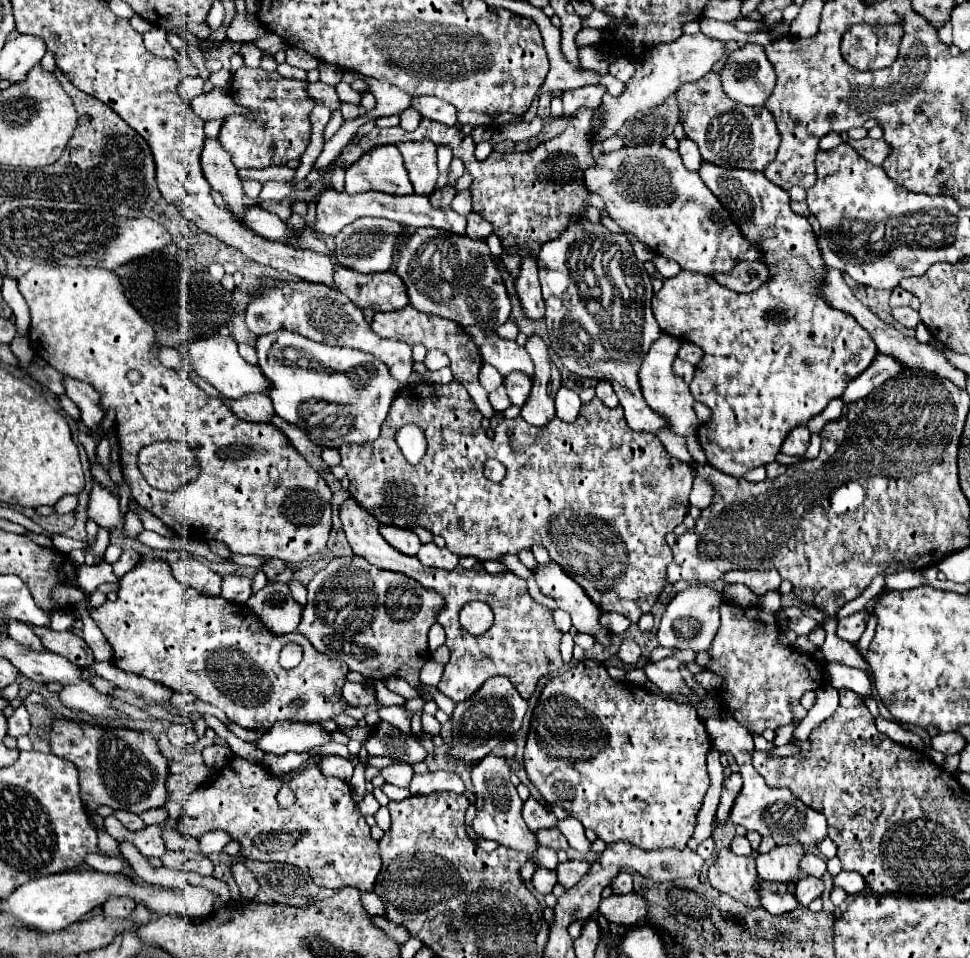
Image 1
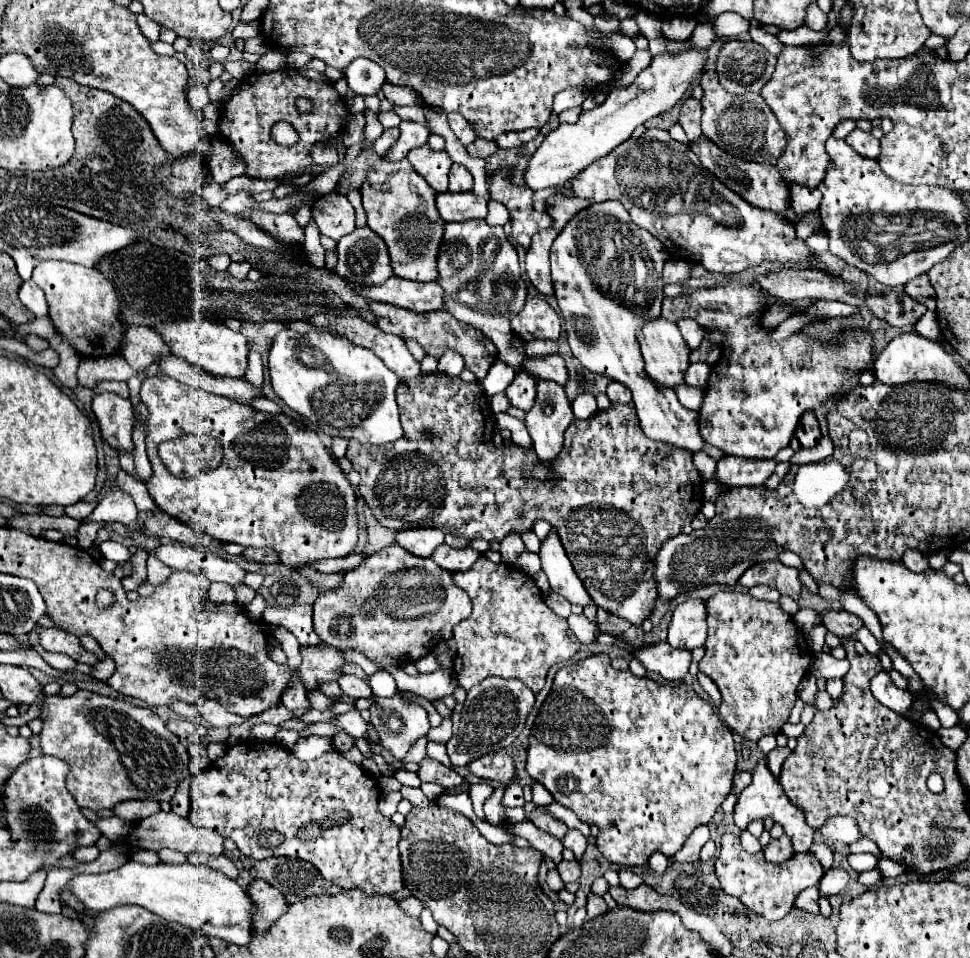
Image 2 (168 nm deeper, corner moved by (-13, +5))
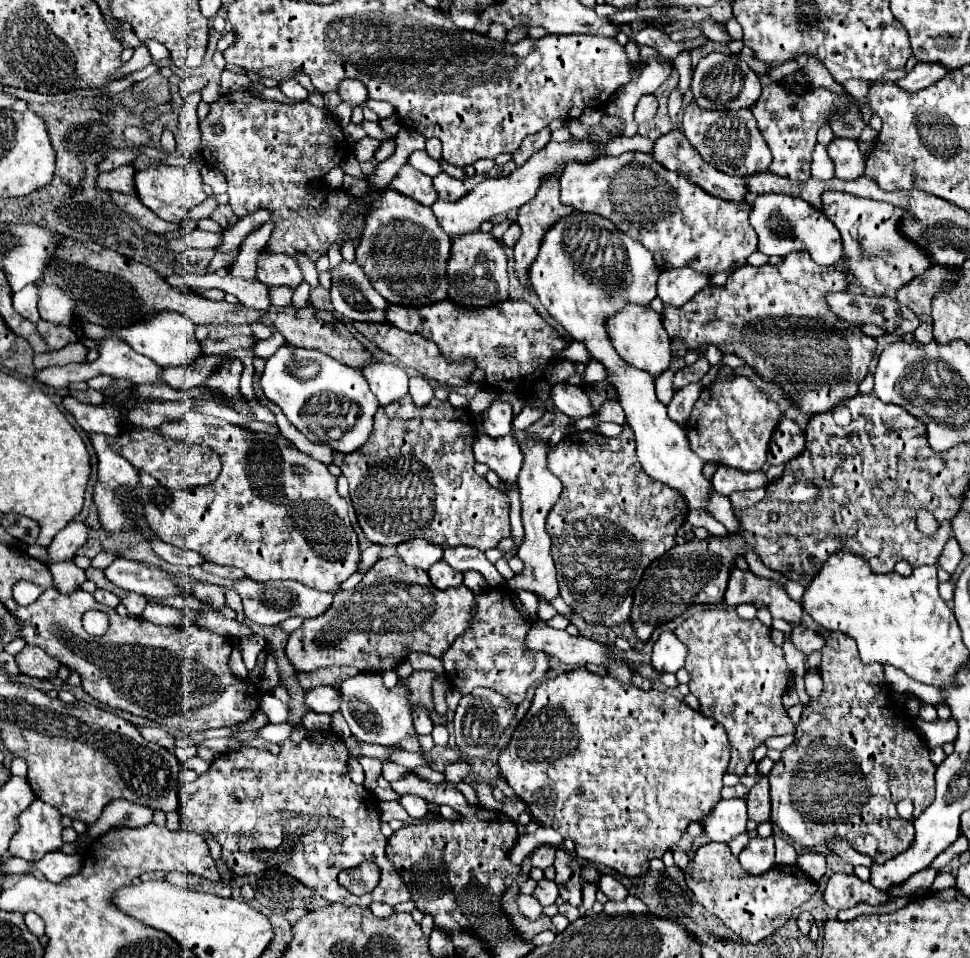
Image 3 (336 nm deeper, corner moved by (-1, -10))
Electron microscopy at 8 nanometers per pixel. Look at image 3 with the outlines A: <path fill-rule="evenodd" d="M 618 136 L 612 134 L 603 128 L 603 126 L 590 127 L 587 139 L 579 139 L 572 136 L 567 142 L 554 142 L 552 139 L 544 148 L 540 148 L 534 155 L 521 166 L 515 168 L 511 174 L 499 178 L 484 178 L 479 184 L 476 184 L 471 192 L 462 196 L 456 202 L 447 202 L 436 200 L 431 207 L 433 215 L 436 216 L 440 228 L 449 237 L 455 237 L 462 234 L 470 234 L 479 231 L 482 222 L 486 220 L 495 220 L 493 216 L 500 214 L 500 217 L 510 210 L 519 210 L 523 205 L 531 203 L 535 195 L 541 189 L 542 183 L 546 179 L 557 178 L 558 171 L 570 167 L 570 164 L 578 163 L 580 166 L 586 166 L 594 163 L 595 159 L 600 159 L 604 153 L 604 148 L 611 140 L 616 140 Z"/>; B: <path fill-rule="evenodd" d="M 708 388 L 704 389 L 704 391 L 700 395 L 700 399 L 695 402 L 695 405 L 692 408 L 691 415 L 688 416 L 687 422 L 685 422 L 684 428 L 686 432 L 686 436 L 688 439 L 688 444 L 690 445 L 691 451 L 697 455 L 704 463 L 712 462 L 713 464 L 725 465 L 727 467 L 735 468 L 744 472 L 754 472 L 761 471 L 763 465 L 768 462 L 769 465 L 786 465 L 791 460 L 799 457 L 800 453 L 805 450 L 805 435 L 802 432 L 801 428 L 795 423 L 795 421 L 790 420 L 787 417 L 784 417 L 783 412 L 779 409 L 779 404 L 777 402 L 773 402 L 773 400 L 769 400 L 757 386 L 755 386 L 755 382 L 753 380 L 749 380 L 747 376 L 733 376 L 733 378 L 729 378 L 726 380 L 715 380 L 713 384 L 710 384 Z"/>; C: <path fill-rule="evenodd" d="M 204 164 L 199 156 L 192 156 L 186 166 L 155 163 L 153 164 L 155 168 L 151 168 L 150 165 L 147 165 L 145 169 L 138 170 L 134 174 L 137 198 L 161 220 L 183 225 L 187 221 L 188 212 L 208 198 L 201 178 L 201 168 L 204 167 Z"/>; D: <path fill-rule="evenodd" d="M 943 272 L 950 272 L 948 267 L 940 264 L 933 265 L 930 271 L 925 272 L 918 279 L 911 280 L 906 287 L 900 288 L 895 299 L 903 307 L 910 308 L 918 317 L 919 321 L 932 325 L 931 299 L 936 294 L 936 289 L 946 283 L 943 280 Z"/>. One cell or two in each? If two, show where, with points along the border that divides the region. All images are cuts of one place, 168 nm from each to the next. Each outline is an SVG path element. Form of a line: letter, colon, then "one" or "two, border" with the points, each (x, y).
A: one
B: two, border (783, 416), (770, 438), (769, 447), (765, 454), (767, 461)
C: one
D: one

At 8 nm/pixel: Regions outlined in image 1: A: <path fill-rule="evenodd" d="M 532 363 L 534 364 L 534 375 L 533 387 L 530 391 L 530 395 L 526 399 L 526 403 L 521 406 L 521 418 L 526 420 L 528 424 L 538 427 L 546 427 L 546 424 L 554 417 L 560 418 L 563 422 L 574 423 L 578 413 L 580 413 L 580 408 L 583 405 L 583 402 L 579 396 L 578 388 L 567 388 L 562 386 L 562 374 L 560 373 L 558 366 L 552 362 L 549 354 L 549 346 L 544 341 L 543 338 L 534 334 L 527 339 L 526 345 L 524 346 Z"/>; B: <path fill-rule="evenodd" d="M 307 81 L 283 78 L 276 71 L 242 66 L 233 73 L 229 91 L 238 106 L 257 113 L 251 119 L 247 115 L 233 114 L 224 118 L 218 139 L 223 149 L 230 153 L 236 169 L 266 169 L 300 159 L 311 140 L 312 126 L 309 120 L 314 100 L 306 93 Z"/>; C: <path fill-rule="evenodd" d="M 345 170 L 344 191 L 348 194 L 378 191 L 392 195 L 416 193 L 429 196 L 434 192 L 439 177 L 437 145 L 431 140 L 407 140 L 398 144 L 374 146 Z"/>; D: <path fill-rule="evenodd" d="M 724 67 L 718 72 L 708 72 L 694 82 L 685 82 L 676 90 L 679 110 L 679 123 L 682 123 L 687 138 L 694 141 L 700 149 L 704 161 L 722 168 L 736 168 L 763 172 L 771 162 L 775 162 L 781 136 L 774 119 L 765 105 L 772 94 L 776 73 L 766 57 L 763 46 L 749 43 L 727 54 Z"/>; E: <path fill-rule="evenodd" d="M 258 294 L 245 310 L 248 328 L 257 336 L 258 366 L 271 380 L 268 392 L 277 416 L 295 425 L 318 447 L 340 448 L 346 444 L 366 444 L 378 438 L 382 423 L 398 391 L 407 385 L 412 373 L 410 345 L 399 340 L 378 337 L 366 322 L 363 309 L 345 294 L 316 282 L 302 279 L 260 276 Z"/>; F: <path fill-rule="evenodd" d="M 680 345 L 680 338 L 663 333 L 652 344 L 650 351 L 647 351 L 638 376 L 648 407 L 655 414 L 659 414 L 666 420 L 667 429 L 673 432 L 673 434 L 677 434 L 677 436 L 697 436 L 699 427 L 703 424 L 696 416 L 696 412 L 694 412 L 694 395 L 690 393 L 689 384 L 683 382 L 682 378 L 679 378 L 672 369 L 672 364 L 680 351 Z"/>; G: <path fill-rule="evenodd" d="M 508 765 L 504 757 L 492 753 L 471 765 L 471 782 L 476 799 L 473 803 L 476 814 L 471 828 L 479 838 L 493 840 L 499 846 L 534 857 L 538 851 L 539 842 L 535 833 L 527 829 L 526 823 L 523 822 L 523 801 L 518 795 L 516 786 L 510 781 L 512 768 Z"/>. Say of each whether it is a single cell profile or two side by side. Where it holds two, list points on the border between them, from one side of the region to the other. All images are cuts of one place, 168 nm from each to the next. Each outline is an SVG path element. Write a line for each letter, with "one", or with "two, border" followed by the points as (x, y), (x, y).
A: two, border (561, 385), (554, 394), (553, 399), (556, 416)
B: one
C: two, border (396, 144), (405, 168), (414, 192)
D: two, border (717, 73), (721, 79), (723, 90), (732, 99), (746, 105), (764, 106)
E: two, border (257, 336), (286, 329), (315, 341), (359, 349), (383, 361), (389, 371), (404, 385)
F: one
G: one

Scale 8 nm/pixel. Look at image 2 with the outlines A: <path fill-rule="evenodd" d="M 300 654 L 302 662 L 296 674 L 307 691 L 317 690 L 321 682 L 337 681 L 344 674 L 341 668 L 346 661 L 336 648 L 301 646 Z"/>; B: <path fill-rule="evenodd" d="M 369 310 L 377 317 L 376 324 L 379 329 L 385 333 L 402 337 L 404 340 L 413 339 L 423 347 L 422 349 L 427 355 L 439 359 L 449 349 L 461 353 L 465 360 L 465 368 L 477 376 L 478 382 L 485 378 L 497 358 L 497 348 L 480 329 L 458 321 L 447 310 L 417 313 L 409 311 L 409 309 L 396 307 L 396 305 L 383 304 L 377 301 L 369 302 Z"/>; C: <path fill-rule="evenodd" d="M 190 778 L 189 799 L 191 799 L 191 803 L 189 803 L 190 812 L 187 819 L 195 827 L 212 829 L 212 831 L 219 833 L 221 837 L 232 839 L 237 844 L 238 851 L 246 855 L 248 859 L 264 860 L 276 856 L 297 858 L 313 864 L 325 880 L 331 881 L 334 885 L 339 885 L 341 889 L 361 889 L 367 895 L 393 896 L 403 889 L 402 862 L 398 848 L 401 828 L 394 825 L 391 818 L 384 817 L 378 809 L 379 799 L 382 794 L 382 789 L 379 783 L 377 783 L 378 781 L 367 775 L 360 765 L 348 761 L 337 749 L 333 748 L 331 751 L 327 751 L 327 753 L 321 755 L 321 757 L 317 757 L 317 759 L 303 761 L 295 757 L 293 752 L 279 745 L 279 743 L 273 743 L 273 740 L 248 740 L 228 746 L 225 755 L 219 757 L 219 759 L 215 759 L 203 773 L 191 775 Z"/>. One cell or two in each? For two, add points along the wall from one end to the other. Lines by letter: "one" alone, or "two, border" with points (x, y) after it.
A: one
B: one
C: one

